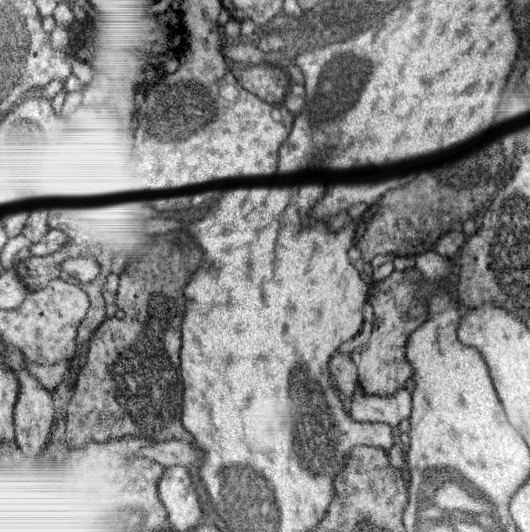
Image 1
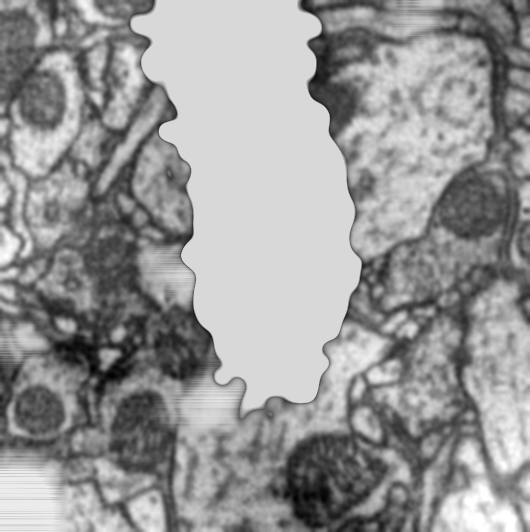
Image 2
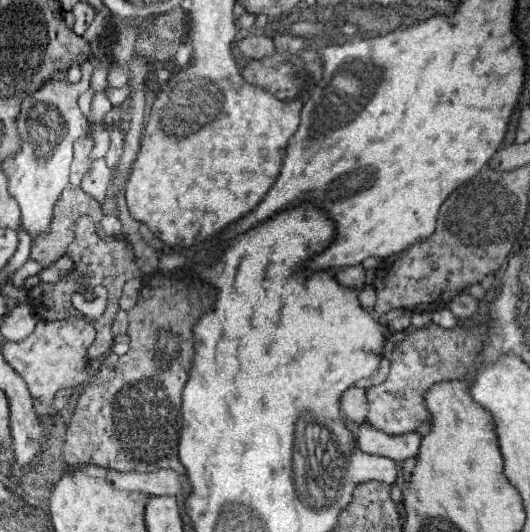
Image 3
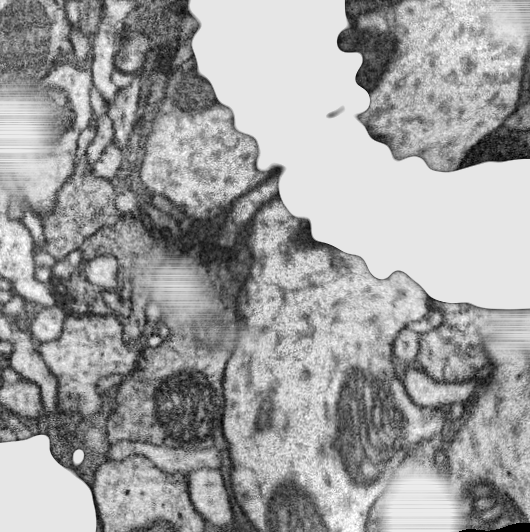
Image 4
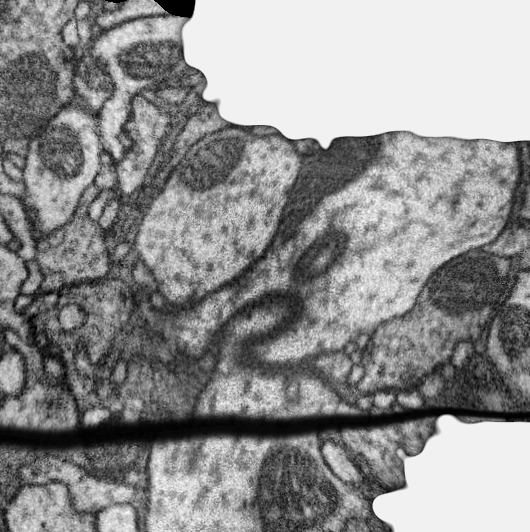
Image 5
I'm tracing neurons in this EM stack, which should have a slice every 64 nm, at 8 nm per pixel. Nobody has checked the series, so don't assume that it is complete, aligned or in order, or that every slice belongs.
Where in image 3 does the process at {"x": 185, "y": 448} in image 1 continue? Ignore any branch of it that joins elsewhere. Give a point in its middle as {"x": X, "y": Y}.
{"x": 164, "y": 483}

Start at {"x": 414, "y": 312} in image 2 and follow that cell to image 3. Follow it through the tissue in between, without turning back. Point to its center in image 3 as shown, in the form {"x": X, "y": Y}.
{"x": 444, "y": 318}

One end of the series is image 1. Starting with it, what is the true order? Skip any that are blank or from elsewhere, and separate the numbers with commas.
1, 3, 4, 5, 2

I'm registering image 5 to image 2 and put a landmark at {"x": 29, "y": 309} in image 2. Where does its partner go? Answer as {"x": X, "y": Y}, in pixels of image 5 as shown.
{"x": 22, "y": 343}

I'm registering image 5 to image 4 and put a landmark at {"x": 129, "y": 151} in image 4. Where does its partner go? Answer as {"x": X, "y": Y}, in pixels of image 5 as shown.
{"x": 130, "y": 217}

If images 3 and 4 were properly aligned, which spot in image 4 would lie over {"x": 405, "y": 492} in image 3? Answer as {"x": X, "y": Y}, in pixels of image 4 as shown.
{"x": 446, "y": 448}

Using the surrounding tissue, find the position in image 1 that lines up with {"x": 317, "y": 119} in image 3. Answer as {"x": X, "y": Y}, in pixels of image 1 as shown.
{"x": 306, "y": 125}

